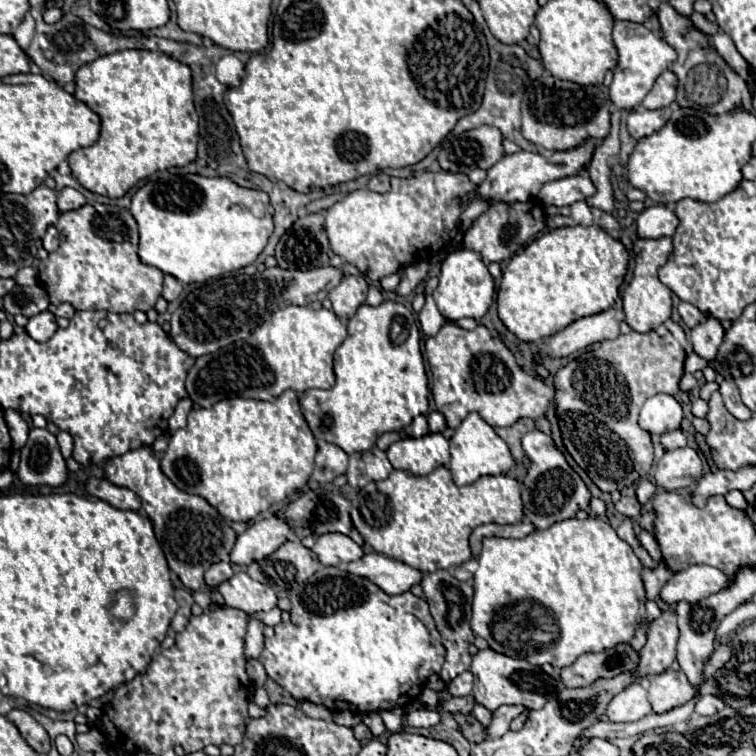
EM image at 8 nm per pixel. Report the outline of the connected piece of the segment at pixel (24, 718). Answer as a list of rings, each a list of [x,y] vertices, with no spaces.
[[[10,710],[10,712],[6,714],[6,718],[16,724],[16,728],[18,728],[20,734],[22,734],[22,738],[24,738],[38,754],[50,752],[52,742],[50,742],[50,738],[48,738],[46,730],[44,730],[26,710]]]

